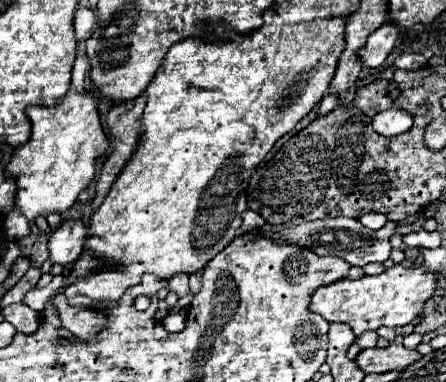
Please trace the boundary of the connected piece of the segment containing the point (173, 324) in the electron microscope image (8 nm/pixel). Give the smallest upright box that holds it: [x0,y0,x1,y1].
[163,315,185,333]

